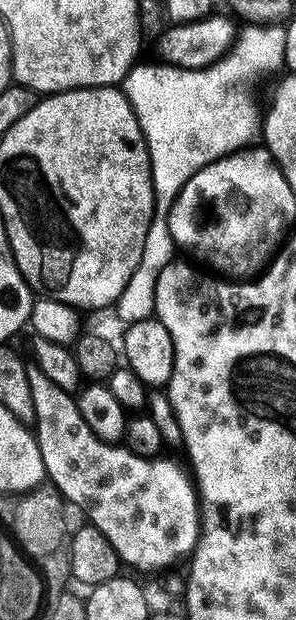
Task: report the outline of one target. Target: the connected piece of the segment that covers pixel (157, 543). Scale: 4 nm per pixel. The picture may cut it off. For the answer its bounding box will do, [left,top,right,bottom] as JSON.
[27,366,199,572]

